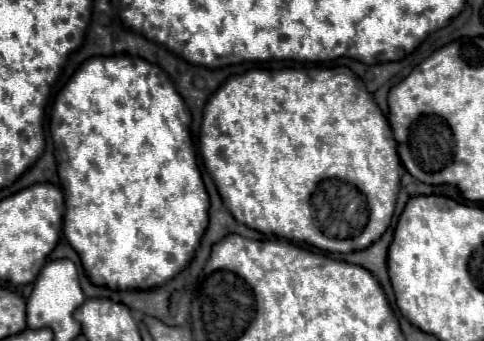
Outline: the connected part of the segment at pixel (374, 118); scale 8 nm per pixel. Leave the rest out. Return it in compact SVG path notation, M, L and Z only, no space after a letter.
M343 67L279 71L253 69L231 77L203 109L201 155L207 171L215 179L225 207L239 223L263 235L309 243L333 253L367 249L387 231L403 172L388 120L365 89L363 81Z

